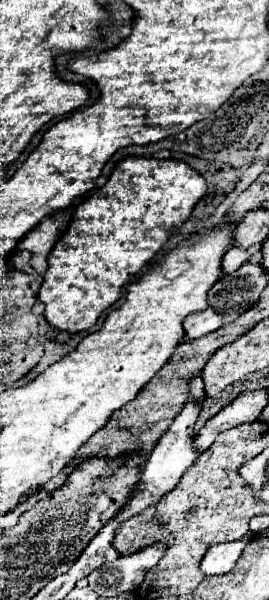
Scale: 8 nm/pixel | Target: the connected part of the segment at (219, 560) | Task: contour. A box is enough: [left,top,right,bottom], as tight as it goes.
[201,534,251,576]

